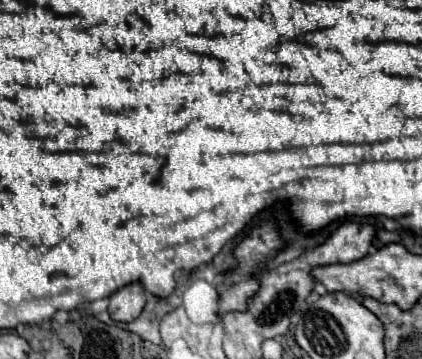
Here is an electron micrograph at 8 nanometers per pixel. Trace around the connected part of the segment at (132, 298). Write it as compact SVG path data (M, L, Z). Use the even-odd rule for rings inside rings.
M131 282L109 298L109 314L117 322L133 322L147 302L147 292L141 282Z

